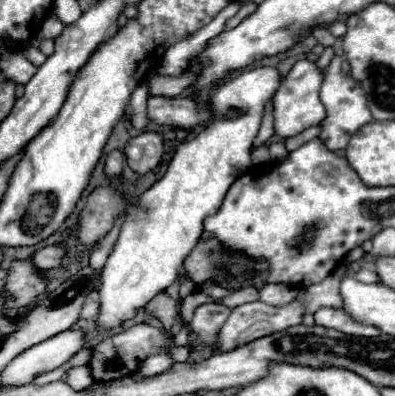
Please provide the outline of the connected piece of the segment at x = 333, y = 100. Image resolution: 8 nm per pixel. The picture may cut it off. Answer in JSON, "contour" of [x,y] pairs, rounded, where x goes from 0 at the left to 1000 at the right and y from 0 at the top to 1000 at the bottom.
{"contour":[[[846,144],[841,149],[841,159],[830,164],[830,174],[820,184],[820,210],[815,210],[815,225],[810,225],[810,250],[815,250],[815,265],[825,270],[825,295],[810,311],[815,331],[810,331],[805,351],[820,361],[820,371],[830,381],[861,381],[861,376],[871,376],[881,366],[886,346],[916,316],[927,316],[927,311],[942,306],[942,290],[937,290],[937,275],[932,275],[916,215],[891,189],[866,184],[861,159],[866,159],[866,144]]]}

